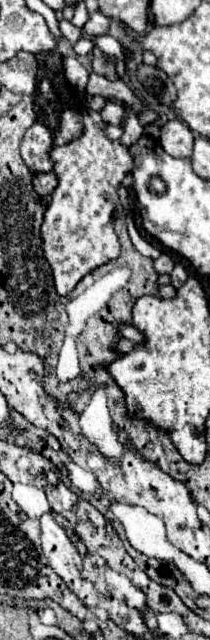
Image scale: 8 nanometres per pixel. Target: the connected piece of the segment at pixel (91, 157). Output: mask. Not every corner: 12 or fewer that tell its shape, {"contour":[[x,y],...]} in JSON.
{"contour":[[100,111],[50,151],[40,239],[58,295],[120,257],[118,185],[136,169]]}

